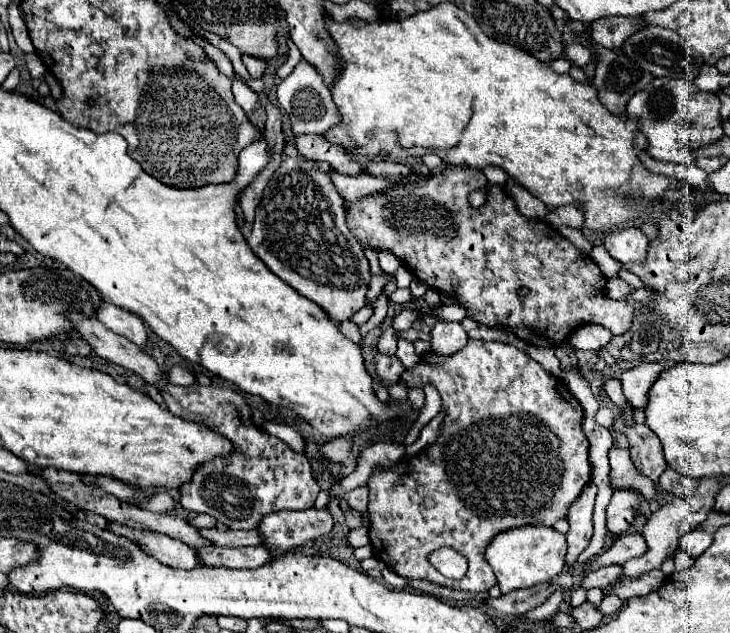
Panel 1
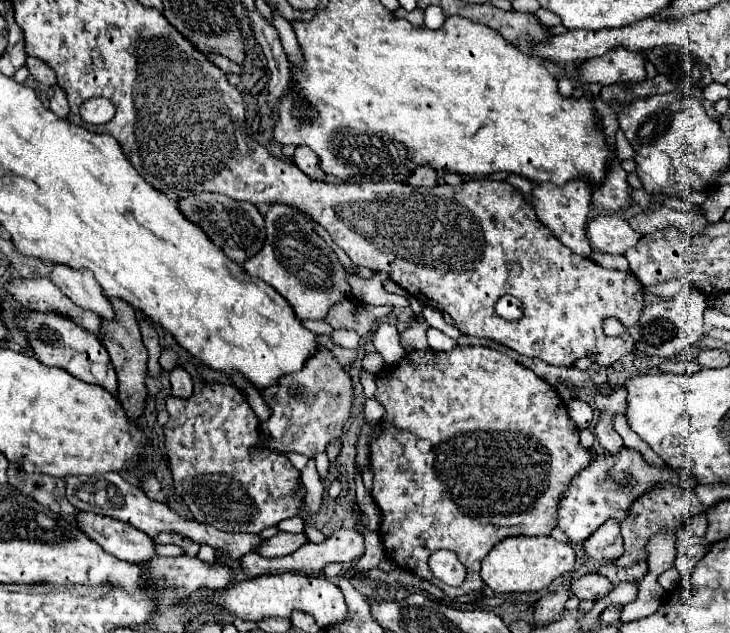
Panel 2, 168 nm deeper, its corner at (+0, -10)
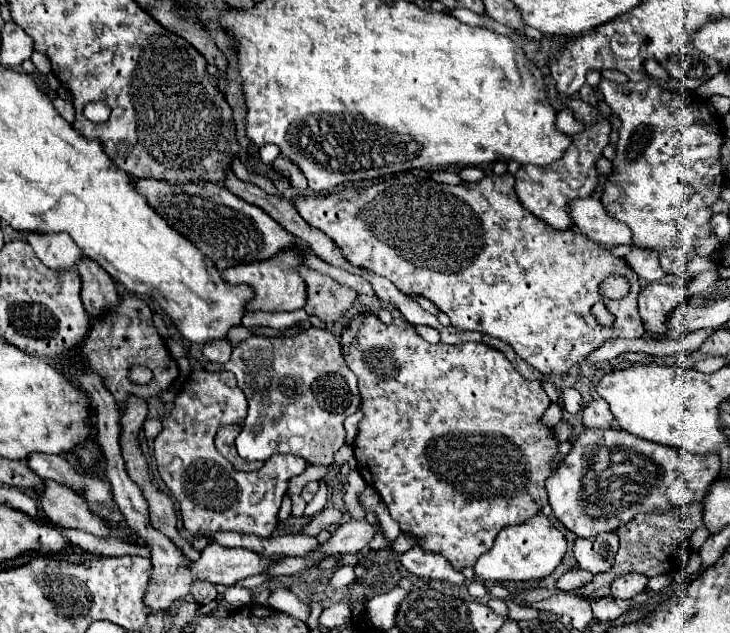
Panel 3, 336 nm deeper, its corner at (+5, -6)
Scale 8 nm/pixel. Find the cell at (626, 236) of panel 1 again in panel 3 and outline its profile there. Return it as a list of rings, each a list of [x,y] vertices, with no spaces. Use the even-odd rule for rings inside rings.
[[[594,196],[572,200],[568,204],[568,212],[574,220],[574,226],[600,246],[612,248],[632,242],[632,232],[628,230],[628,226],[610,218],[602,208],[600,200],[596,200]]]

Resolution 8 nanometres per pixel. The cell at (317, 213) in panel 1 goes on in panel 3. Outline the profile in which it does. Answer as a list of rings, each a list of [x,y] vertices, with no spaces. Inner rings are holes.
[[[296,250],[280,252],[270,260],[264,260],[260,264],[240,264],[236,268],[228,268],[222,272],[226,284],[238,286],[246,284],[252,288],[254,298],[246,304],[246,312],[288,312],[304,308],[306,304],[306,286],[304,280],[298,274],[298,266],[302,266],[302,258]]]

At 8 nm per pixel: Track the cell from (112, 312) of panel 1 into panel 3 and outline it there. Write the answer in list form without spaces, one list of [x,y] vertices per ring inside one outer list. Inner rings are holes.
[[[28,232],[26,240],[34,248],[36,256],[52,270],[76,268],[76,260],[82,254],[76,242],[66,232],[58,232],[58,234]]]

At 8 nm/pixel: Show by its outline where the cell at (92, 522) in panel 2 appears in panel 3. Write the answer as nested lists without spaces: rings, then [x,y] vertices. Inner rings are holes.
[[[42,480],[42,482],[44,488],[34,490],[34,494],[38,496],[40,508],[50,522],[62,528],[84,530],[102,538],[112,534],[112,528],[108,528],[100,516],[88,510],[88,504],[80,494],[68,490],[64,484],[56,484],[54,480]]]

